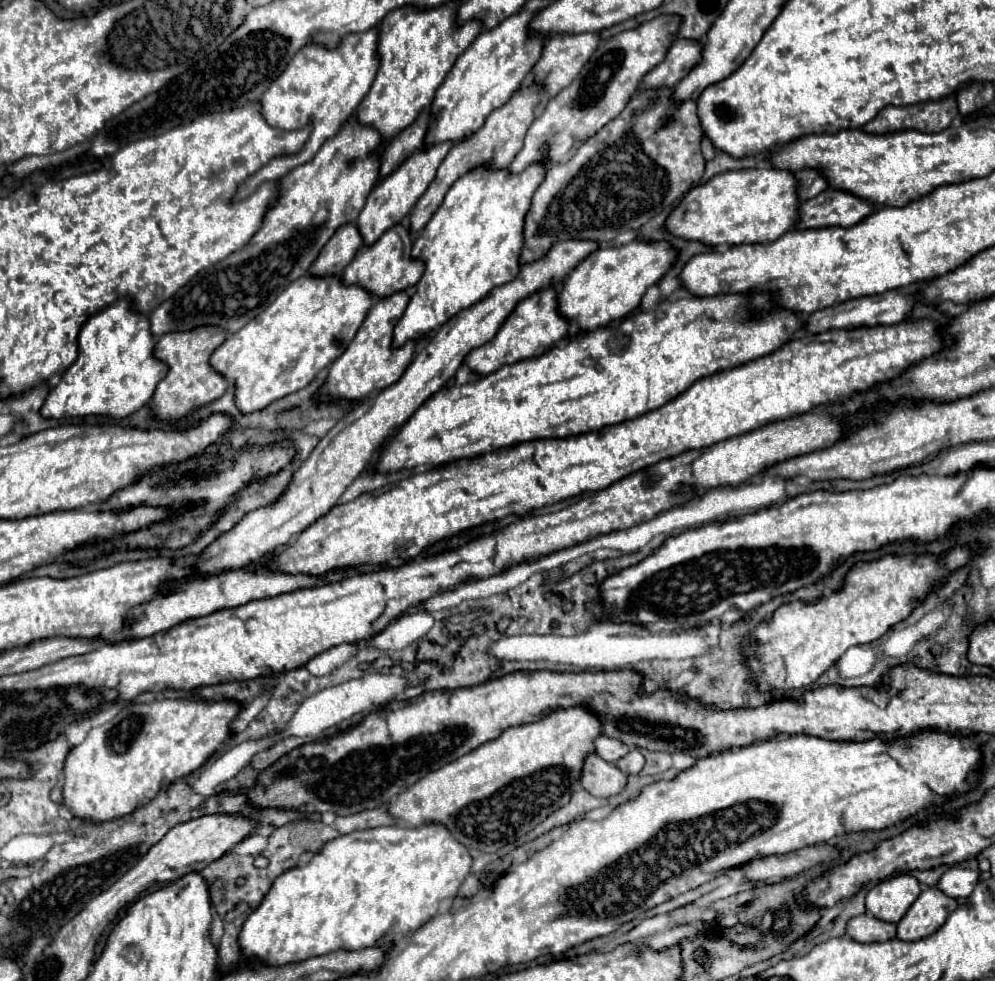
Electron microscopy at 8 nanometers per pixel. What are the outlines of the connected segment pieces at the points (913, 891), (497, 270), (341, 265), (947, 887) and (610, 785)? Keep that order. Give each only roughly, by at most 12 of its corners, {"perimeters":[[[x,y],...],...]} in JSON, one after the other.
{"perimeters":[[[913,875],[879,881],[867,911],[899,923],[921,893]],[[485,163],[413,243],[395,347],[517,277],[547,167]],[[359,225],[335,231],[315,259],[315,275],[339,275],[363,245]],[[949,867],[937,887],[953,899],[969,897],[979,871]],[[591,753],[581,785],[593,797],[623,791],[625,773]]]}

